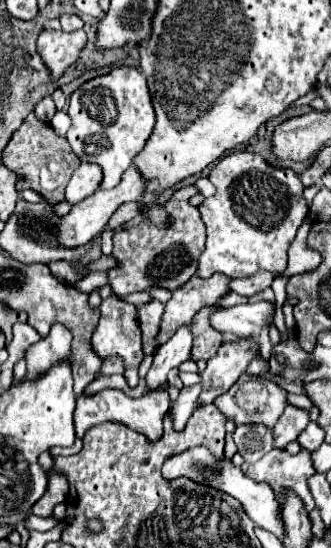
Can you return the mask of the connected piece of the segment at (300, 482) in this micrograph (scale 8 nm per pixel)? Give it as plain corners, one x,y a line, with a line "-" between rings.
282,448
270,450
262,460
246,468
246,476
258,482
268,482
278,496
278,502
284,502
284,488
294,490
306,504
310,512
314,508
314,498
308,490
308,478
314,474
314,462
308,450
300,450
298,454
288,454

